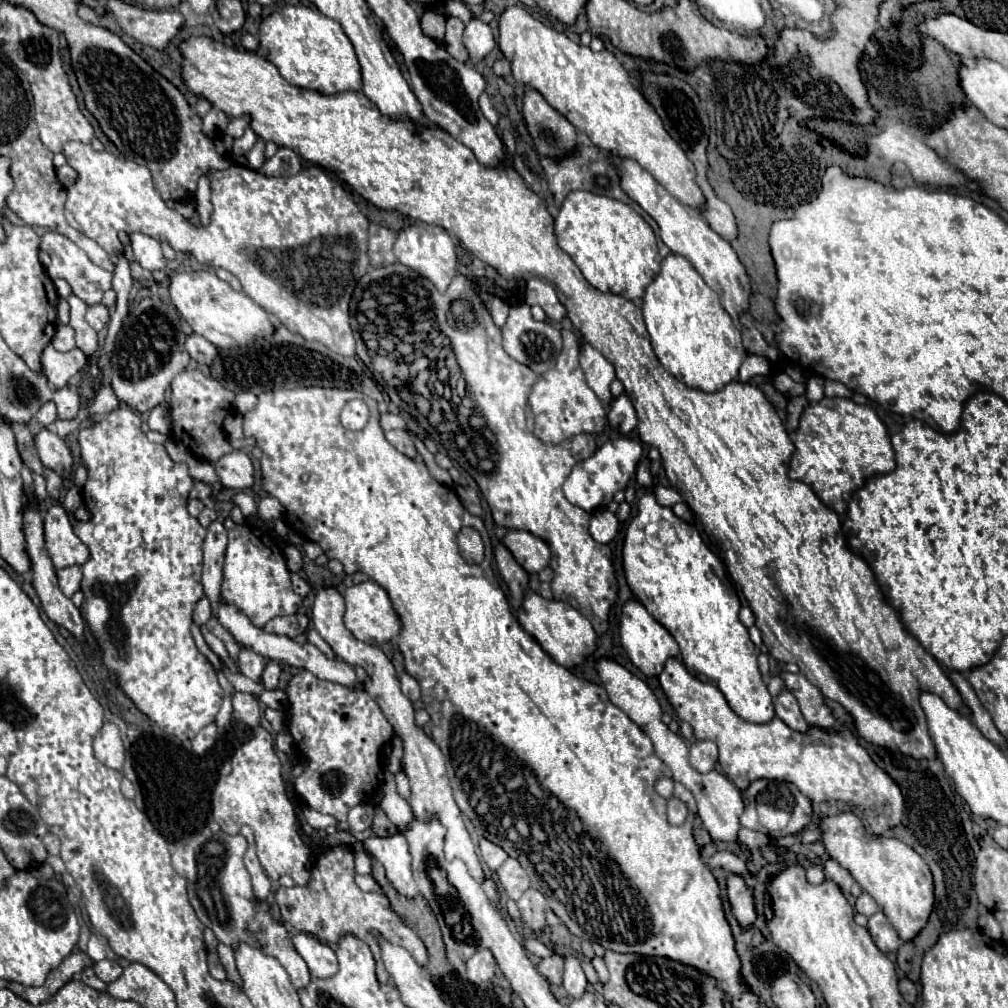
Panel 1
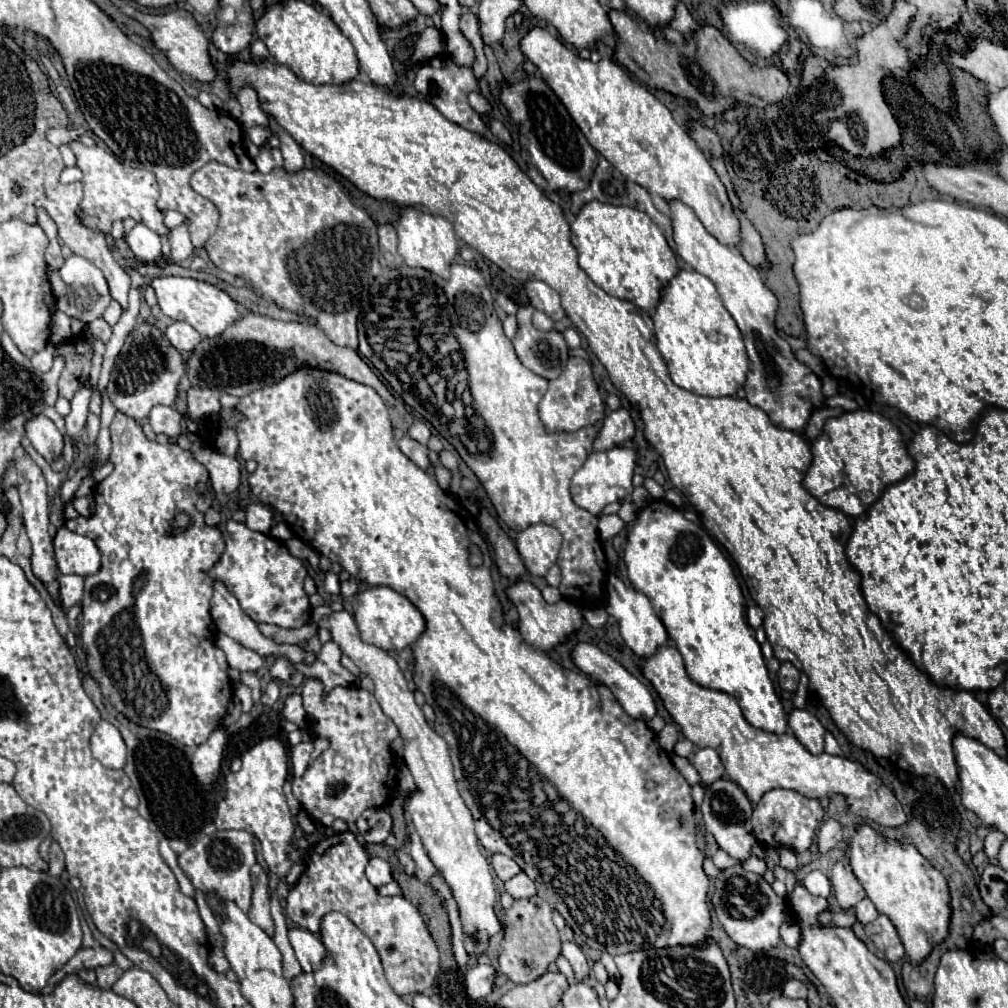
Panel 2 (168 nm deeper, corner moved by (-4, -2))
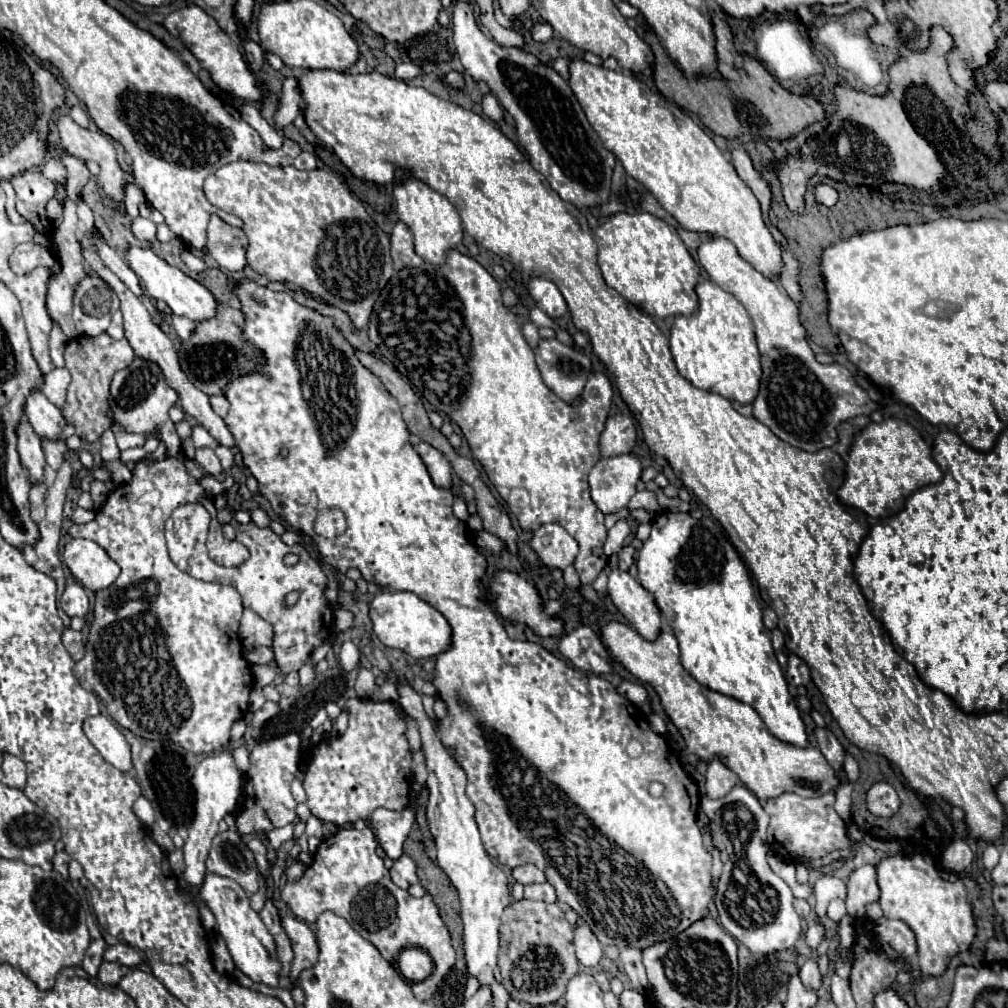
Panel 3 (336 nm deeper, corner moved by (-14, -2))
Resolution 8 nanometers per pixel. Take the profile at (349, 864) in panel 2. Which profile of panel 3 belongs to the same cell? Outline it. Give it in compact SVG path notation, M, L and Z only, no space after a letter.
M370 827L362 831L338 831L318 845L312 865L306 867L300 879L286 881L282 901L298 919L308 923L314 923L324 911L336 913L338 917L346 919L350 927L354 927L354 931L358 931L366 941L370 941L388 963L394 963L404 947L420 947L428 951L434 961L434 973L420 983L412 983L416 999L428 1001L456 961L450 933L430 895L416 899L392 883L390 871L386 869L384 859L378 857L376 849L378 839Z

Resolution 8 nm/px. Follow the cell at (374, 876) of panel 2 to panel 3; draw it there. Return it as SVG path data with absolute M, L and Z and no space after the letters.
M402 855L394 867L390 869L392 873L392 881L400 887L400 889L408 889L410 885L418 883L418 875L416 875L416 863L408 857L408 855Z

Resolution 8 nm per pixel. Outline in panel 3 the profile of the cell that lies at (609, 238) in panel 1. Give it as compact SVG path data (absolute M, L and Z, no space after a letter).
M616 213L602 227L594 231L594 241L598 243L598 265L606 285L616 289L628 303L636 305L640 311L658 319L694 315L698 311L696 285L700 279L700 267L694 261L694 257L688 253L678 233L670 225L666 225L662 219L650 213L636 213L636 215Z

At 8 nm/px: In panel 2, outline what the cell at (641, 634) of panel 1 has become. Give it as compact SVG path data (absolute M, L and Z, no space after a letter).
M610 575L606 581L606 611L608 611L608 615L616 617L618 625L620 625L620 635L622 635L624 643L632 649L634 655L646 659L646 657L652 657L658 647L666 645L666 641L668 641L666 627L656 617L648 597L644 593L634 591L632 587L626 587L616 575Z

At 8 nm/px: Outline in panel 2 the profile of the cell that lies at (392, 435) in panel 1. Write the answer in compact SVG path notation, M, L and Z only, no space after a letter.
M402 437L402 439L398 439L398 447L400 447L400 451L410 459L410 461L414 461L418 467L422 467L422 469L428 469L430 467L430 461L428 461L428 449L426 447L422 447L418 441L414 441L414 439L410 439L410 437Z

